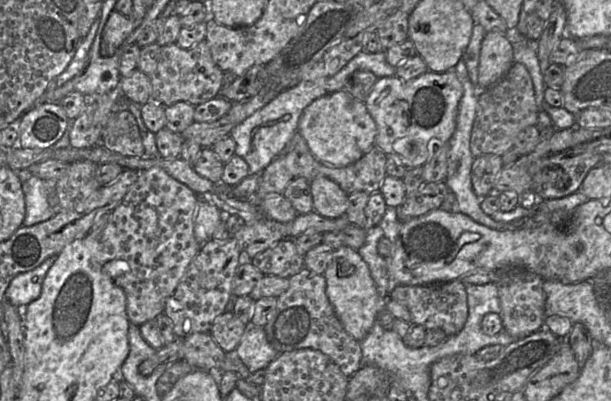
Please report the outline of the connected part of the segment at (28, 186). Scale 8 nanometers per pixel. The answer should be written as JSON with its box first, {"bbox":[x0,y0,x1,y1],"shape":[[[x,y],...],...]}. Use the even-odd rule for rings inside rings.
{"bbox":[16,169,57,226],"shape":[[[28,169],[16,172],[25,200],[25,216],[22,225],[33,226],[53,217],[57,213],[57,209],[50,205],[54,182],[40,179],[32,175]]]}

